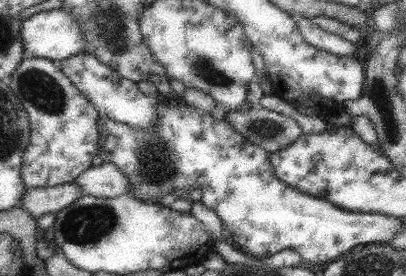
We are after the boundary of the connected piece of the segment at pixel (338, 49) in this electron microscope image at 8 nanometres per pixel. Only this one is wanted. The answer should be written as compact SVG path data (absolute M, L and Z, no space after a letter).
M301 19L297 23L297 27L301 31L301 37L307 43L315 45L317 49L323 49L323 51L327 51L331 55L337 55L337 57L351 57L355 53L355 45L353 43L349 43L349 41L345 41L345 39L333 35L333 33L323 31L311 19Z

